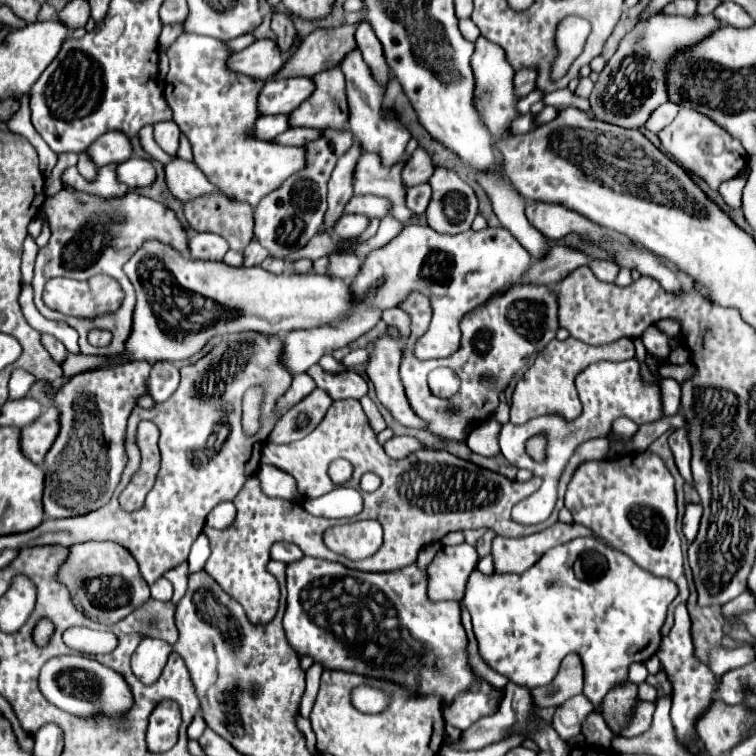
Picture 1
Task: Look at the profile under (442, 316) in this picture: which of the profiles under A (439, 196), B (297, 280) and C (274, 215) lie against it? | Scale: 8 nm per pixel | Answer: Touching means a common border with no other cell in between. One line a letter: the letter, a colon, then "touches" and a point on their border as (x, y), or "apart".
A: touches (446, 233)
B: touches (355, 294)
C: apart

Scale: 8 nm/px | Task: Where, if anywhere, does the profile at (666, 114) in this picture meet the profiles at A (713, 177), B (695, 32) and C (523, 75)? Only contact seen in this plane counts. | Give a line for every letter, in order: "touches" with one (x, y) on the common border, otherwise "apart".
A: touches (670, 121)
B: touches (653, 110)
C: apart

